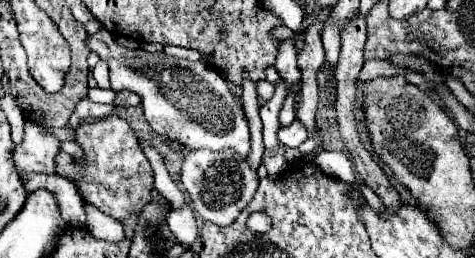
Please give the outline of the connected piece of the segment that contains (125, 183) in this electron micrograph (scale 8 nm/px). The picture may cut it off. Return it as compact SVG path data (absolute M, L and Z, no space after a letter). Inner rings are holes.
M110 115L96 121L84 121L76 131L76 141L82 145L86 153L84 165L76 165L66 153L58 153L56 173L74 181L84 201L90 201L92 205L96 205L98 209L102 209L118 221L122 221L130 213L140 213L144 205L152 201L152 167L132 127L124 119Z

